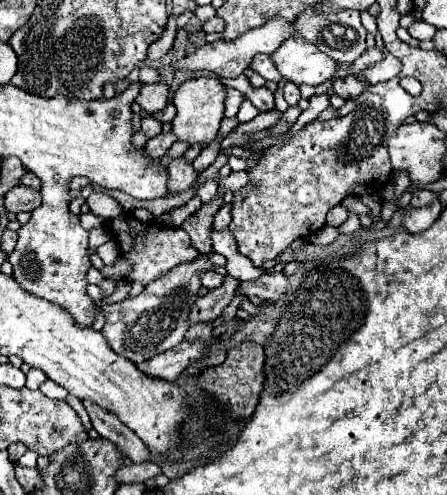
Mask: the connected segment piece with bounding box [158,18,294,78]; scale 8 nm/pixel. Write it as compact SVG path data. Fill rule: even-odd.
M272 18L272 20L268 20L264 26L254 28L254 30L250 30L250 32L242 34L242 36L236 38L234 42L216 40L216 42L204 44L204 46L198 48L194 54L188 54L186 58L178 60L176 64L162 66L158 72L164 74L164 72L168 72L168 70L178 70L178 68L180 68L180 70L188 70L188 72L210 70L210 72L214 72L218 78L236 78L236 76L240 76L240 74L248 68L248 64L252 62L252 58L254 58L256 54L260 54L260 52L272 54L272 52L284 42L284 38L290 38L292 32L294 32L292 26L294 26L292 22L286 22L286 20L282 20L282 18Z

